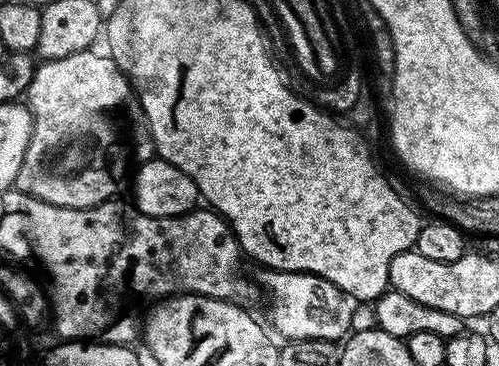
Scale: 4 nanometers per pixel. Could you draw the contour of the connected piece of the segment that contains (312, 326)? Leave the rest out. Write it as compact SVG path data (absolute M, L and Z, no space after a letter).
M264 269L260 285L271 294L272 331L284 341L293 339L329 339L340 341L351 326L350 301L331 281L316 274L289 273L285 270Z

